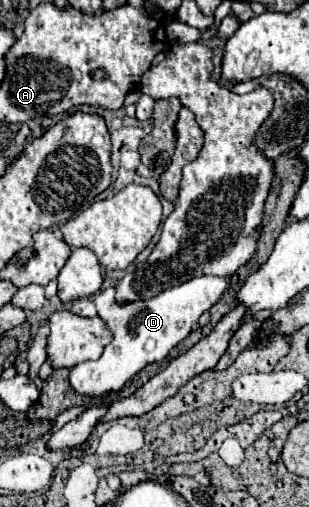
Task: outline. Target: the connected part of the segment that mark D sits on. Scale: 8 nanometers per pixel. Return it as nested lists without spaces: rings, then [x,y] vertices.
[[[201,275],[187,283],[181,283],[149,301],[133,301],[129,305],[115,303],[115,289],[107,287],[93,297],[97,313],[105,319],[109,329],[113,329],[113,341],[105,347],[97,361],[85,361],[71,369],[71,387],[81,395],[103,395],[109,391],[119,391],[135,373],[139,373],[147,363],[161,361],[169,351],[183,341],[199,323],[199,317],[209,311],[229,289],[229,277]]]

